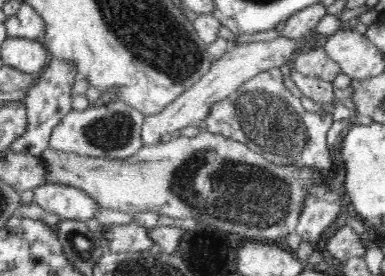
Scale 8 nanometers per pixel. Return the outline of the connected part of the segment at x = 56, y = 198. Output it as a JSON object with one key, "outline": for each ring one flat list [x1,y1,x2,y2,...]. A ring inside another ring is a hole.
{"outline":[[46,183,33,189,33,202,65,220,83,222,95,217,99,205,81,189,60,183]]}

